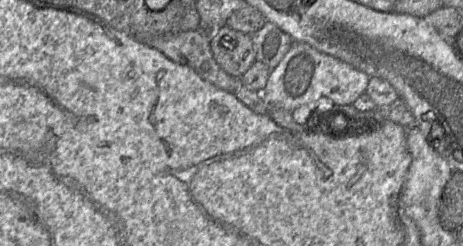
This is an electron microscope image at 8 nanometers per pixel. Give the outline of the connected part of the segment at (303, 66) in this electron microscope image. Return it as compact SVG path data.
M293 42L280 63L270 71L261 94L268 104L276 104L291 112L323 97L331 99L336 105L351 105L366 92L369 79L370 76L365 72L315 49L308 43Z

